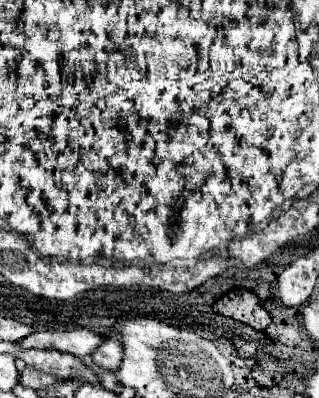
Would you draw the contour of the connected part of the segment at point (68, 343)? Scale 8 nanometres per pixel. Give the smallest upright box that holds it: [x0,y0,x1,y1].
[18,328,102,364]

